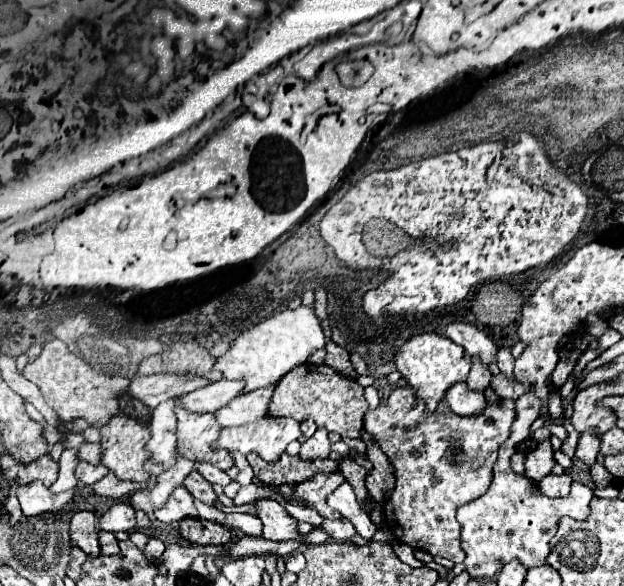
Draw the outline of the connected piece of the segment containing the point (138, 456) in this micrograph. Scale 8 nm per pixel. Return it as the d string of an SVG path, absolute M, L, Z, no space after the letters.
M117 413L111 417L107 425L101 427L101 447L103 447L103 465L111 469L119 479L127 481L147 481L149 473L145 471L145 461L149 459L149 451L145 449L147 441L151 439L151 425L141 423L135 417L125 413Z

